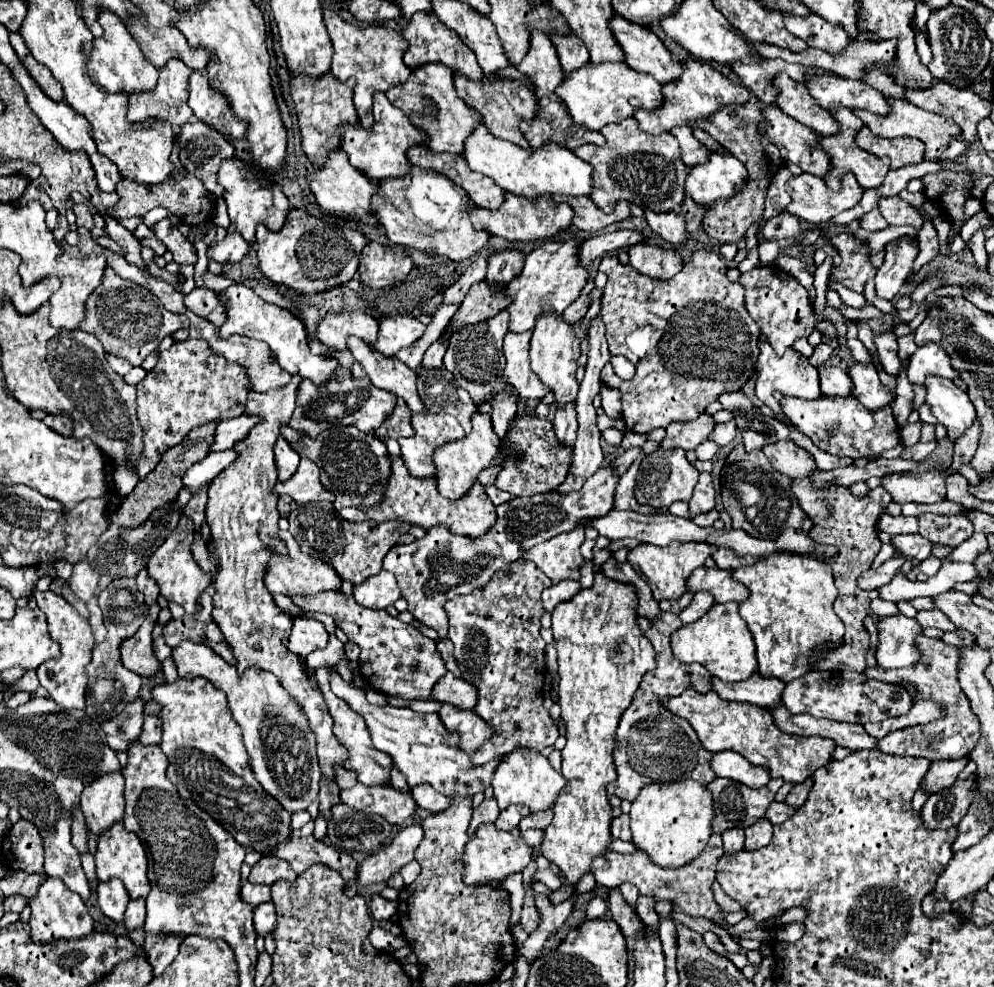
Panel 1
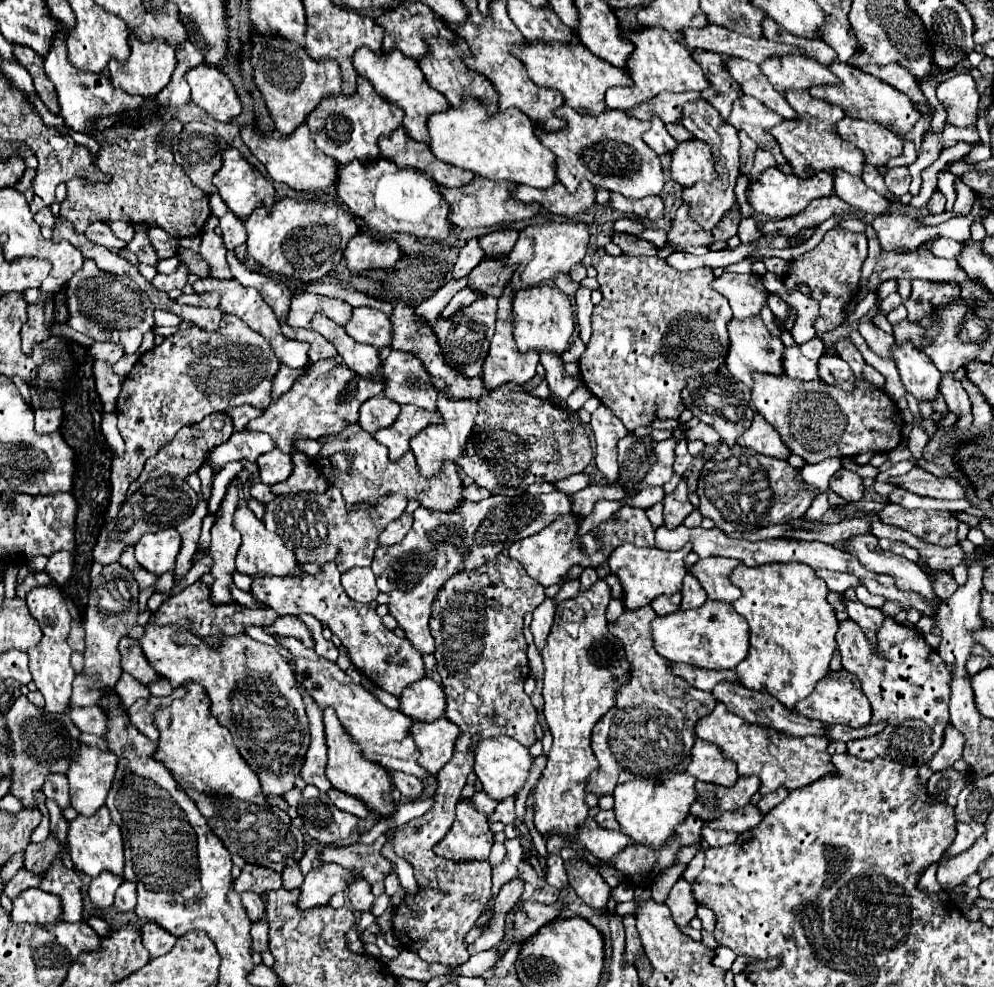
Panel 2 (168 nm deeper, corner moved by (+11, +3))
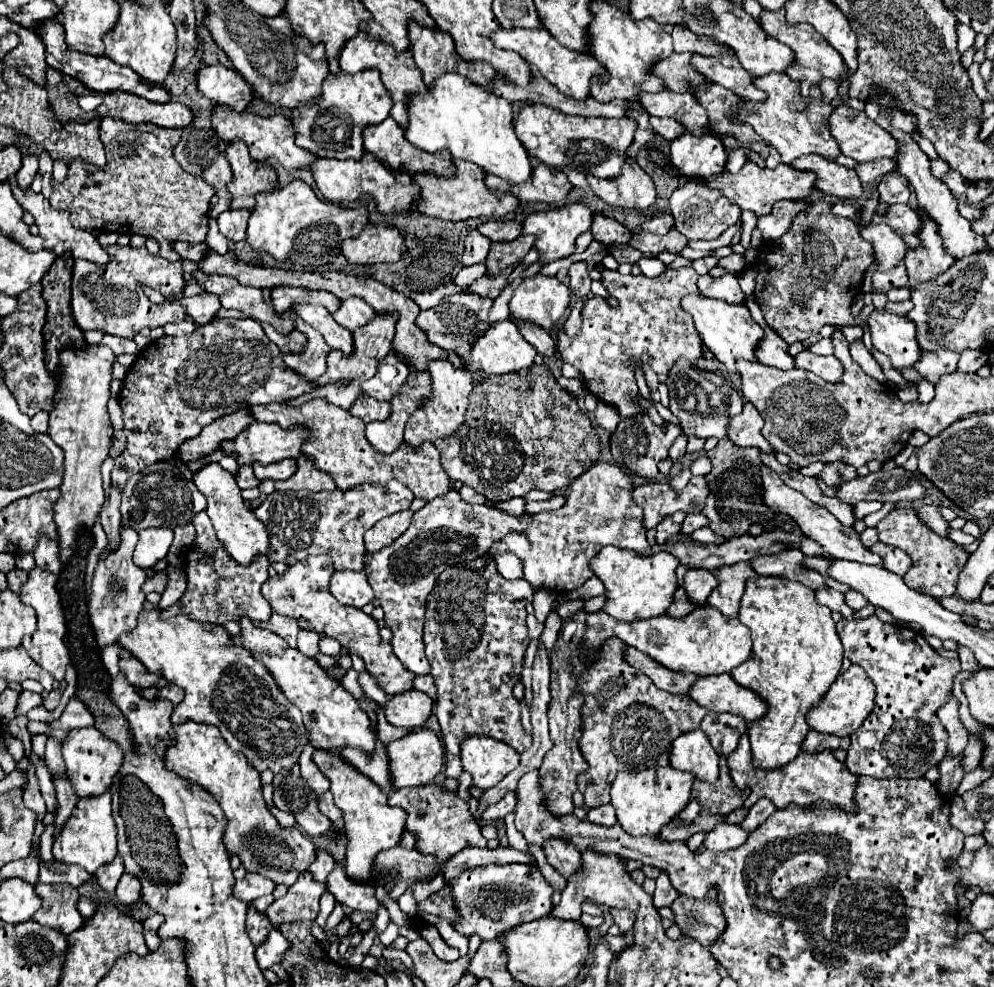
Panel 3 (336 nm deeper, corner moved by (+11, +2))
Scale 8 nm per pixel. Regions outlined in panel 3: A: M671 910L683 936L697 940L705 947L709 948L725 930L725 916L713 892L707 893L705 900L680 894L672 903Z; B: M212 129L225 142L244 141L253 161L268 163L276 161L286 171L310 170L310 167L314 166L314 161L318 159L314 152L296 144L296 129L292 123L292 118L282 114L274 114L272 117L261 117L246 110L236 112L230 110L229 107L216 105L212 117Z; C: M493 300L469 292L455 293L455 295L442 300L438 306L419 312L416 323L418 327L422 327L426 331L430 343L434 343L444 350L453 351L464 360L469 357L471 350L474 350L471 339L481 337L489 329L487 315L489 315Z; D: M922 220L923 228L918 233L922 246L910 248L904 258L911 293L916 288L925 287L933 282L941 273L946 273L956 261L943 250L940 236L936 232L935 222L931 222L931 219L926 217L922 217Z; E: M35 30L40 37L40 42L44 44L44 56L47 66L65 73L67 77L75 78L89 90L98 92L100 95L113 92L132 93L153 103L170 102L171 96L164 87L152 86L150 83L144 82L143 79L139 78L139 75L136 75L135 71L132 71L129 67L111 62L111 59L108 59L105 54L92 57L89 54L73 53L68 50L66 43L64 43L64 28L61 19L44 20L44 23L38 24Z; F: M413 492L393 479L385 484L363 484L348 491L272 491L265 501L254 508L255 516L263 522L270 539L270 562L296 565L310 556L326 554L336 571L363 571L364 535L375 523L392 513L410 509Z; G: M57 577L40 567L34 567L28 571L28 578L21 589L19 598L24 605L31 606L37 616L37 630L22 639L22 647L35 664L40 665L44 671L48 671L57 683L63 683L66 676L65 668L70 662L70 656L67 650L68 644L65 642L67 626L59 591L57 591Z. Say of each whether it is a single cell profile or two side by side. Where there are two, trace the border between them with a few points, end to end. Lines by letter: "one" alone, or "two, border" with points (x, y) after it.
A: one
B: one
C: one
D: one
E: one
F: one
G: one

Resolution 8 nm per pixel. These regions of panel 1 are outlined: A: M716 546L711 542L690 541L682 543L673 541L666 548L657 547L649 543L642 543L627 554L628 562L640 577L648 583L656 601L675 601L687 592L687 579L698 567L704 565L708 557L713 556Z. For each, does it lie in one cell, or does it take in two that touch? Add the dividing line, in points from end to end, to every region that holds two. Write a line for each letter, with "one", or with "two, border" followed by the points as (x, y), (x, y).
A: one

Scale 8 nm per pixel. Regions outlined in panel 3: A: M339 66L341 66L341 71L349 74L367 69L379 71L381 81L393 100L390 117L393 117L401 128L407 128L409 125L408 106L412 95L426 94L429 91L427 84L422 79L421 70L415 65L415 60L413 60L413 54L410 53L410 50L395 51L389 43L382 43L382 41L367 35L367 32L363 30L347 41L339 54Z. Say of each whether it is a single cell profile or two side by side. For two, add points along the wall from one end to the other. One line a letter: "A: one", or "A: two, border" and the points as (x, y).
A: one

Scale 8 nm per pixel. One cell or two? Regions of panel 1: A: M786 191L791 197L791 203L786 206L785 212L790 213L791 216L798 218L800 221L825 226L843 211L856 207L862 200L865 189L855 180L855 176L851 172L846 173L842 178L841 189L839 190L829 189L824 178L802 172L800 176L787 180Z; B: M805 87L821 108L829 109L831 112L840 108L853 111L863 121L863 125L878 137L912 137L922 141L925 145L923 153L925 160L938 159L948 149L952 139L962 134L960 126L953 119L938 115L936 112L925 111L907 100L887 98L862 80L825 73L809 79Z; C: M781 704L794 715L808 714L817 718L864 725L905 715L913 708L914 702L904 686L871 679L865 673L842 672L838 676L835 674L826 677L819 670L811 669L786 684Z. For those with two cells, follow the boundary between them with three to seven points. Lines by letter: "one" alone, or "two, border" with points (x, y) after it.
A: one
B: two, border (887, 98), (890, 110), (884, 116), (879, 116), (863, 109), (853, 111)
C: one

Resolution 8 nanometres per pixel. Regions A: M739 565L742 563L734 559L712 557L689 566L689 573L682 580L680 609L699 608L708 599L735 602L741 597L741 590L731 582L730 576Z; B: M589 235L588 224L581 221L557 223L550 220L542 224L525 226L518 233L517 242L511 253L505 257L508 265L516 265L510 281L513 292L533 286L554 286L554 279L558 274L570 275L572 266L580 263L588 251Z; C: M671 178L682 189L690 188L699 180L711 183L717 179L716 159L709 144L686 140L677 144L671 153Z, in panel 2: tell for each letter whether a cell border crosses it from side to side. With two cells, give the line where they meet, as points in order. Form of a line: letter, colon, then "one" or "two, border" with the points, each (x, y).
A: two, border (689, 573), (700, 583), (708, 598)
B: one
C: one

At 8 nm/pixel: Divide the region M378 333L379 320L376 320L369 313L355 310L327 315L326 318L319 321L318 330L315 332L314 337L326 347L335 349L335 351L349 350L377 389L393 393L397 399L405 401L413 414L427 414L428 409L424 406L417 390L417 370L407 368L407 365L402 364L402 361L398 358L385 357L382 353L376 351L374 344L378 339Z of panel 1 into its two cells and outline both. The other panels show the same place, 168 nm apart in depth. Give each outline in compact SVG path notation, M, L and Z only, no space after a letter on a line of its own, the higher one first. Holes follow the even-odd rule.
M364 311L341 312L329 314L319 321L318 330L314 337L326 347L342 352L347 350L347 341L350 337L358 337L375 349L378 339L379 320Z
M358 337L348 339L347 350L352 353L377 389L393 393L397 399L405 401L413 414L428 413L418 394L417 370L407 368L398 358L385 357L379 351L370 349L369 345Z

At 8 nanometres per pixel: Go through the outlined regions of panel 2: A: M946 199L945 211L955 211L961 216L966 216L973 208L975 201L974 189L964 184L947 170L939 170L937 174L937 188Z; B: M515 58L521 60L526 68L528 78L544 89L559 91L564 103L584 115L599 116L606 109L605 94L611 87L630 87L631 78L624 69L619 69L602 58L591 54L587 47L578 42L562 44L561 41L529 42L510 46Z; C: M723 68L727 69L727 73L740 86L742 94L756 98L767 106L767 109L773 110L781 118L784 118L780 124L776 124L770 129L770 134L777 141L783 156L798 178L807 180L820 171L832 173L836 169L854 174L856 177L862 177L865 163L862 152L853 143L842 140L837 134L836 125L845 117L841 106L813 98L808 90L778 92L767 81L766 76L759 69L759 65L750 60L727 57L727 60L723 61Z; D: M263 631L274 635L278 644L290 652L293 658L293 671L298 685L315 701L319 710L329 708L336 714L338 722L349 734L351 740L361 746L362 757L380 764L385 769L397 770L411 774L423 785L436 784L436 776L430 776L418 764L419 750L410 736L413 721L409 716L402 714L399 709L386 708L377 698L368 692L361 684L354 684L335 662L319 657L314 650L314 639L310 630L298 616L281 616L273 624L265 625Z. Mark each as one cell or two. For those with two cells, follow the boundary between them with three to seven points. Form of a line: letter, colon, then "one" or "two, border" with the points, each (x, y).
A: two, border (956, 177), (952, 184), (955, 194), (952, 205), (953, 209)
B: one
C: two, border (784, 93), (784, 100), (795, 113), (795, 117), (793, 119), (783, 119)
D: two, border (275, 636), (294, 637), (305, 646), (313, 649)

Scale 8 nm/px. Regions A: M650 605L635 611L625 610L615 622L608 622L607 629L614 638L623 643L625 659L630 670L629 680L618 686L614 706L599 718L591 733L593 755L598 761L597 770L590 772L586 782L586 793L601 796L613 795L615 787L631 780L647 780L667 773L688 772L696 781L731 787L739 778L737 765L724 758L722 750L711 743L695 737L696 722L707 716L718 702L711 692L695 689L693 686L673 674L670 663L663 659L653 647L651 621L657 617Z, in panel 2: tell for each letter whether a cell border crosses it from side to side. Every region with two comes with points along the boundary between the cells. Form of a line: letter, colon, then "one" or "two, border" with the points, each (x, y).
A: two, border (695, 737), (690, 748), (690, 761), (686, 766), (686, 770)

